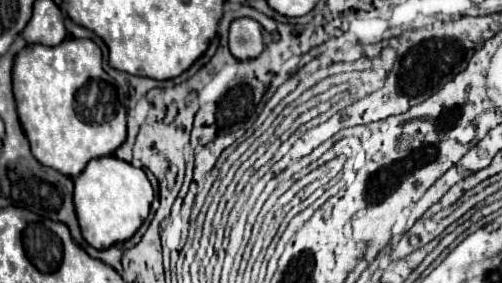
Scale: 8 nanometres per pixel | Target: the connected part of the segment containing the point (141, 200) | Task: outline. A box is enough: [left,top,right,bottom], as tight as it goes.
[75,156,155,250]

